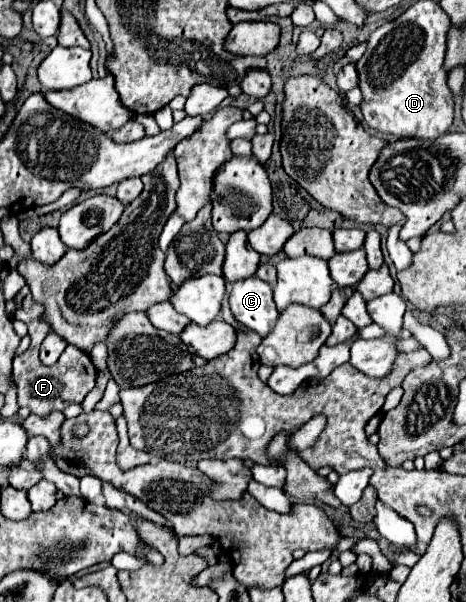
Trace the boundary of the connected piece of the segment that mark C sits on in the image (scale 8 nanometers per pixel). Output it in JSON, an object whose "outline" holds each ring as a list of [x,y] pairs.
{"outline":[[[249,277],[245,281],[233,283],[229,293],[229,305],[233,317],[261,337],[269,335],[279,315],[273,301],[271,285],[261,281],[259,277]]]}

